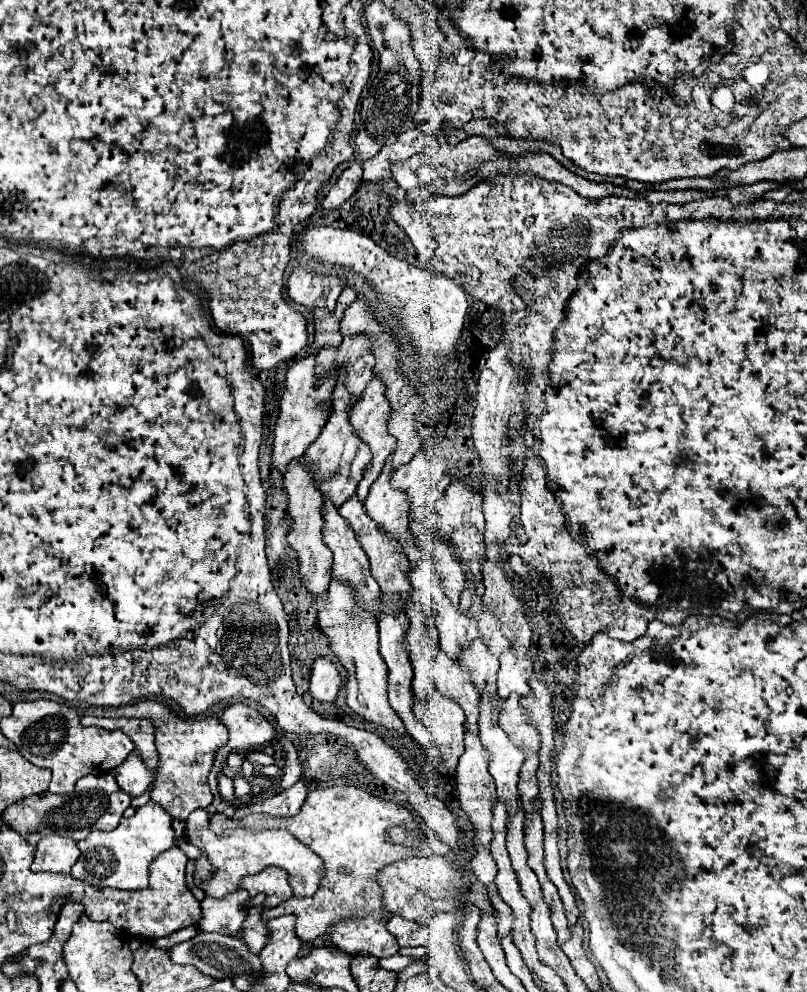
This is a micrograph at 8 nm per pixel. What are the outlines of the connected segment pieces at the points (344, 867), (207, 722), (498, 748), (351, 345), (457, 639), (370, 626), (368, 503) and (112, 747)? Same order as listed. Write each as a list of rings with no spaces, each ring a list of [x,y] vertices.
[[[329,786],[329,788],[317,788],[309,792],[299,814],[295,814],[293,818],[251,814],[243,820],[229,820],[223,814],[211,816],[211,830],[215,834],[221,834],[227,828],[245,828],[245,830],[285,828],[289,834],[293,834],[297,840],[309,846],[323,860],[325,874],[321,878],[319,890],[313,896],[289,898],[287,902],[281,902],[277,908],[261,912],[261,922],[267,922],[283,914],[293,914],[297,920],[295,924],[297,938],[301,938],[303,942],[313,940],[317,936],[325,936],[325,932],[329,930],[335,918],[343,918],[343,916],[383,918],[385,916],[385,912],[381,910],[381,888],[375,882],[375,870],[385,864],[423,854],[421,848],[405,848],[403,844],[393,844],[389,840],[389,834],[387,834],[389,828],[401,826],[401,824],[405,824],[409,832],[417,832],[417,836],[419,832],[423,832],[413,822],[411,812],[407,812],[403,806],[397,806],[395,802],[389,802],[389,800],[381,800],[353,786]]]
[[[141,700],[135,704],[119,706],[119,708],[103,708],[101,712],[87,712],[91,716],[133,716],[133,718],[149,718],[155,726],[155,746],[159,752],[159,774],[155,788],[151,792],[151,800],[161,804],[173,818],[187,818],[197,808],[207,808],[213,800],[207,776],[213,766],[215,752],[219,746],[227,742],[227,728],[219,722],[219,718],[203,718],[203,720],[181,720],[171,714],[169,708],[161,708],[161,716],[155,700]]]
[[[485,692],[485,696],[481,698],[481,718],[479,718],[479,736],[481,736],[481,742],[485,744],[485,748],[489,748],[489,754],[491,754],[491,762],[489,762],[489,772],[497,784],[497,798],[507,806],[507,818],[513,816],[513,812],[517,812],[517,780],[519,780],[519,768],[525,760],[525,754],[523,750],[513,744],[507,734],[497,726],[495,718],[493,718],[493,710],[491,710],[491,700],[495,700],[497,704],[497,710],[501,710],[501,704],[503,700],[497,698],[497,696],[491,696],[489,692]]]
[[[353,336],[343,338],[339,348],[321,348],[317,354],[317,384],[329,378],[329,372],[347,368],[347,382],[345,388],[351,392],[351,404],[355,406],[363,398],[363,390],[373,376],[373,354],[371,354],[371,340],[367,336]]]
[[[455,608],[439,612],[435,626],[437,626],[439,648],[451,660],[459,660],[463,648],[469,646],[477,638],[477,624]]]
[[[331,580],[327,594],[323,596],[325,602],[319,604],[319,626],[323,628],[331,652],[339,658],[343,668],[347,670],[347,706],[361,718],[369,722],[377,722],[385,726],[391,732],[407,734],[401,718],[395,714],[395,710],[389,706],[387,700],[387,666],[379,654],[379,636],[377,636],[377,624],[369,612],[361,612],[353,604],[353,592],[347,584],[339,584],[337,580]]]
[[[391,458],[387,460],[381,476],[371,484],[371,492],[365,500],[365,512],[369,512],[369,518],[395,542],[401,544],[401,548],[407,546],[407,542],[413,542],[413,536],[409,532],[409,498],[405,492],[393,490],[389,480],[391,472]]]
[[[49,698],[13,704],[11,716],[1,720],[1,732],[19,748],[19,752],[29,762],[53,772],[53,794],[71,794],[75,782],[81,776],[105,774],[115,770],[133,750],[133,744],[125,734],[109,732],[95,726],[85,728],[79,722],[77,710],[73,706],[59,704]]]

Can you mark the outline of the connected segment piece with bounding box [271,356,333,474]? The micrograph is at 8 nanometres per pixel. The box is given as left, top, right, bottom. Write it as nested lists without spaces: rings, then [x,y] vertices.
[[[307,356],[303,360],[297,360],[287,372],[285,392],[281,396],[281,414],[275,424],[275,440],[273,440],[273,452],[271,452],[273,468],[279,470],[281,474],[285,474],[287,466],[295,458],[299,458],[305,452],[305,448],[317,438],[317,434],[321,432],[321,428],[325,426],[327,416],[329,416],[321,410],[319,404],[331,396],[333,376],[329,380],[325,380],[319,388],[313,388],[313,382],[315,382],[313,368],[315,368],[315,356]]]

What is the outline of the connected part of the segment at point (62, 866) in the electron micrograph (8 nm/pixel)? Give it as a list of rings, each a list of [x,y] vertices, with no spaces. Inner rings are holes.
[[[57,834],[45,836],[35,846],[31,870],[33,872],[49,870],[49,872],[59,872],[59,874],[69,874],[77,858],[79,858],[79,848],[73,840],[57,836]]]

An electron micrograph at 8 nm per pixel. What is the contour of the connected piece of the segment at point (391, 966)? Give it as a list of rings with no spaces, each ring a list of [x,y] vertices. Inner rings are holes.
[[[391,956],[391,958],[381,958],[381,966],[385,966],[391,972],[401,972],[405,966],[415,962],[411,956]]]

